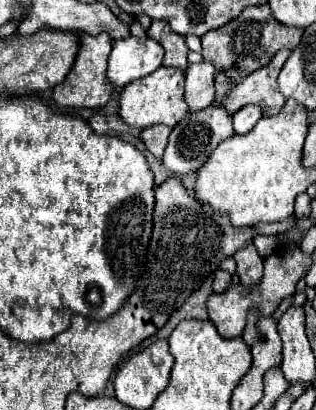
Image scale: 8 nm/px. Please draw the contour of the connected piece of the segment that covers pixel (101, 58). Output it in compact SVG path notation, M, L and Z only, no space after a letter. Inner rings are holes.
M80 34L80 50L74 62L72 72L66 76L66 80L62 84L58 84L54 88L54 102L60 108L102 108L106 106L112 96L116 94L114 86L108 82L106 76L106 66L108 66L108 54L112 50L112 38L108 34L98 34L98 36L88 36L88 34Z

